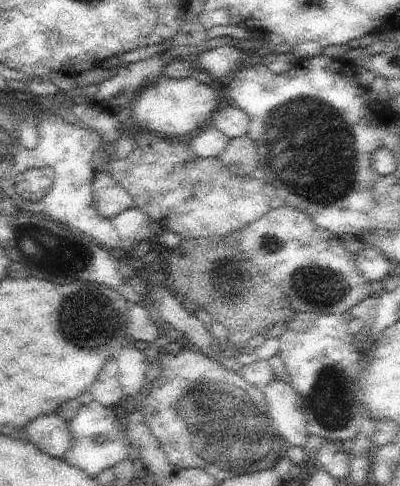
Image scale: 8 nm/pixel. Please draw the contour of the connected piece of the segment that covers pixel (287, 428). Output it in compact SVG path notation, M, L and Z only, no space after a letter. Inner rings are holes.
M278 379L261 389L268 404L273 426L285 441L285 445L307 448L311 435L299 392L288 382Z

